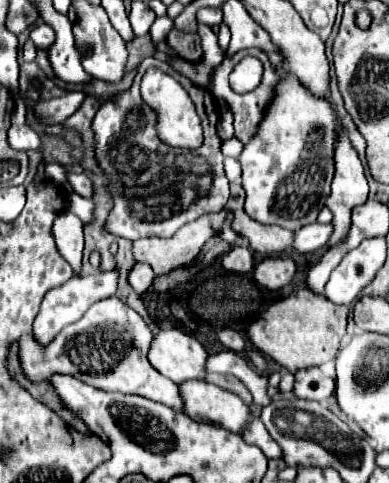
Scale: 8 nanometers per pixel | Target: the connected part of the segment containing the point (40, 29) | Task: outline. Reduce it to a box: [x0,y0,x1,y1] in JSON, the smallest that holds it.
[29,25,55,49]

